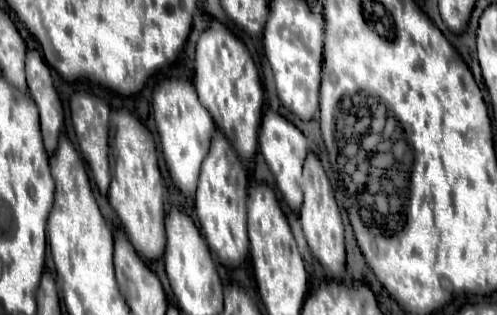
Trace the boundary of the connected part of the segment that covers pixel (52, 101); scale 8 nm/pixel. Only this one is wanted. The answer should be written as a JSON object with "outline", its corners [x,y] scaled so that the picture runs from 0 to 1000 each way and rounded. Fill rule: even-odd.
{"outline":[[[72,156],[52,162],[52,244],[56,244],[56,283],[68,308],[76,346],[80,346],[80,397],[85,397],[85,435],[89,467],[97,492],[109,486],[117,460],[117,429],[129,390],[125,327],[109,283],[101,213],[93,206],[89,181]]]}

